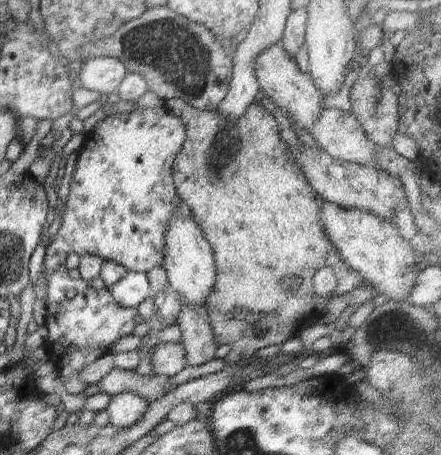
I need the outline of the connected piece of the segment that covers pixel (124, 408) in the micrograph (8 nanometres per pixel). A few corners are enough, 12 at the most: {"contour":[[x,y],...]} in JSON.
{"contour":[[133,392],[113,395],[110,424],[132,426],[147,412],[148,401]]}

